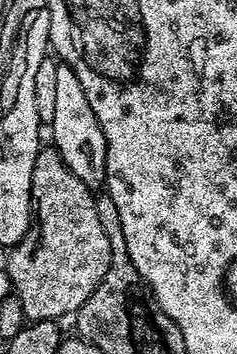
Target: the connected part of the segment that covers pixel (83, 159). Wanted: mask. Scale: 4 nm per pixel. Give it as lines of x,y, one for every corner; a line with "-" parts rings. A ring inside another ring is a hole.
59,63
56,70
56,107
52,121
54,127
53,147
64,158
68,170
84,182
91,190
98,190
106,182
106,139
104,130
100,130
100,122
96,122
96,114
92,114
92,106
84,94
84,86
80,86
80,78
68,65

